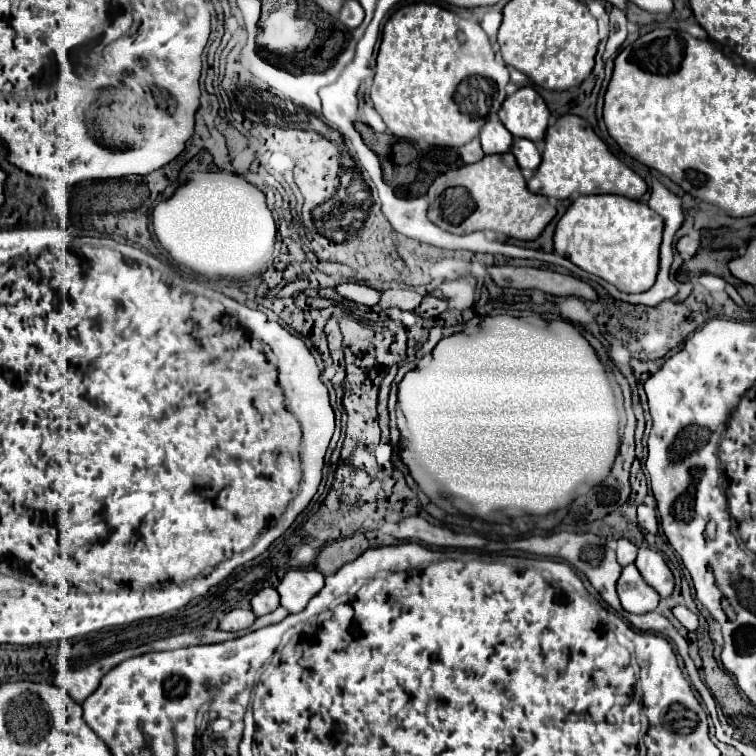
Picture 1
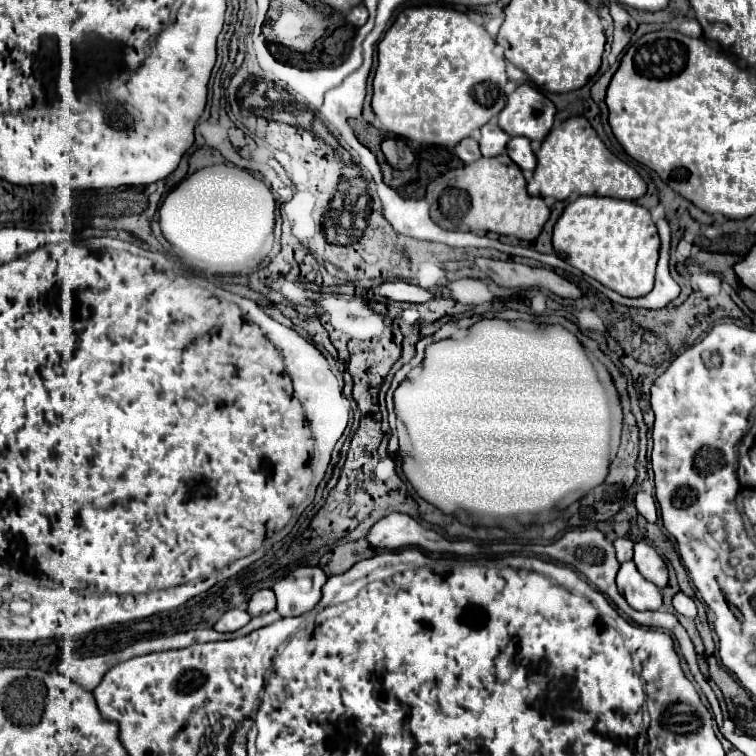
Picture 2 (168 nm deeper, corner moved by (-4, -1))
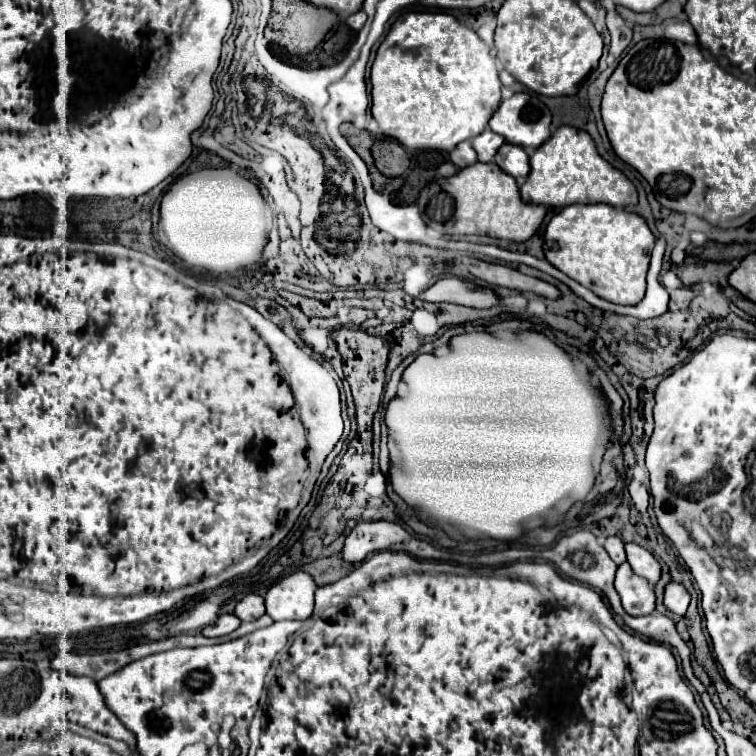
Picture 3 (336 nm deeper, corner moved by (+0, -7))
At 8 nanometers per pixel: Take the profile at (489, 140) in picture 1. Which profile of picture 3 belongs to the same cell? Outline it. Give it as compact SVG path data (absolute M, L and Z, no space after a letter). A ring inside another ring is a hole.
M485 129L481 135L477 135L473 139L473 149L477 151L481 163L491 163L493 157L495 157L495 153L497 153L497 149L503 143L505 143L505 139L501 139L501 135L493 133L491 129Z

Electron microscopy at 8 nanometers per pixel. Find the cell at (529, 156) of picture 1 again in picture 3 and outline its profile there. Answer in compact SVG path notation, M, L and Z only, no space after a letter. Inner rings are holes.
M503 143L503 147L495 155L495 163L511 177L527 177L531 169L525 149L511 143Z

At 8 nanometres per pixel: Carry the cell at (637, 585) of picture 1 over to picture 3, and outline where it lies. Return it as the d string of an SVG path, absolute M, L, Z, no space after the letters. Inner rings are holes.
M629 563L619 565L617 577L615 577L615 589L621 597L623 609L629 615L639 617L639 615L649 615L655 611L653 587L645 583L645 579L641 579L639 575L635 575Z

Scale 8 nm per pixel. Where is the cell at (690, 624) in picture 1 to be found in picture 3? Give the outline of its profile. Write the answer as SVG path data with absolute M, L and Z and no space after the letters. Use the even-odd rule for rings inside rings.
M675 581L667 583L667 587L665 587L665 607L667 609L671 609L677 615L685 615L689 599L691 597L681 583L675 583Z

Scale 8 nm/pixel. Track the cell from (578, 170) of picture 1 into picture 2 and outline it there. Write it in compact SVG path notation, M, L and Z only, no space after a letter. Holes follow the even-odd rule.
M571 117L551 129L545 137L537 153L537 169L527 183L527 191L529 195L553 197L555 201L567 201L581 195L603 195L635 201L645 195L647 183L633 167L623 163L605 147L585 117Z

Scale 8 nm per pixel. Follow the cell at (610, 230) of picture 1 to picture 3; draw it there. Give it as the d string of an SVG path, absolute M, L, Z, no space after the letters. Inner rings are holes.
M569 205L547 223L543 253L553 267L565 271L565 275L577 279L577 283L589 287L605 301L613 301L617 305L637 305L645 295L645 275L653 243L655 237L649 231L645 219L635 213L627 213L611 205Z

